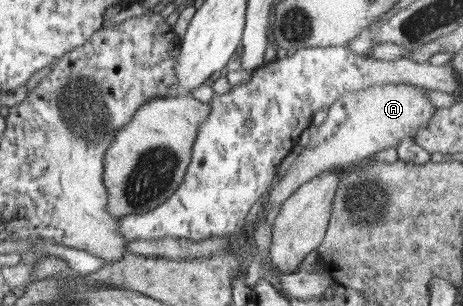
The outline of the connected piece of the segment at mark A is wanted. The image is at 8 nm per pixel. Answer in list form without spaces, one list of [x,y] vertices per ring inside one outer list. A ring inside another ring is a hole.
[[[385,82],[367,86],[363,90],[345,92],[341,101],[333,103],[317,131],[311,133],[299,160],[293,162],[287,174],[269,192],[263,208],[267,211],[275,207],[281,209],[287,198],[313,177],[332,169],[352,166],[388,147],[396,149],[403,137],[414,136],[416,131],[429,123],[436,111],[425,96],[425,90],[411,84]]]

